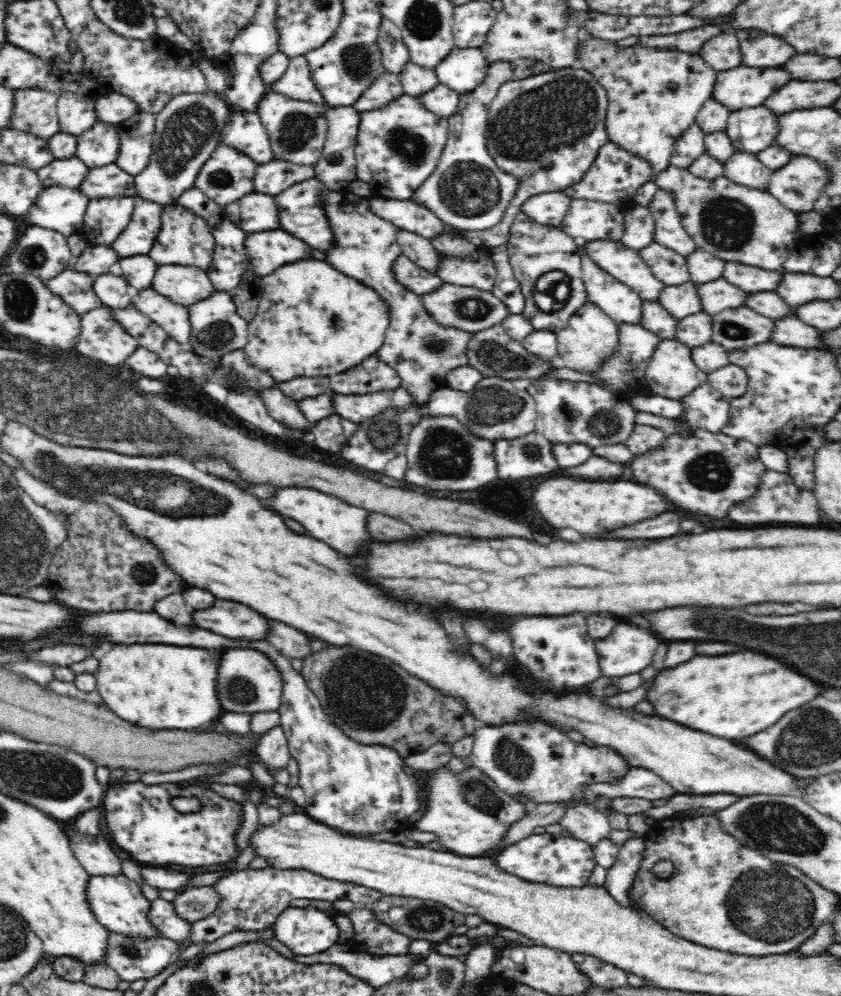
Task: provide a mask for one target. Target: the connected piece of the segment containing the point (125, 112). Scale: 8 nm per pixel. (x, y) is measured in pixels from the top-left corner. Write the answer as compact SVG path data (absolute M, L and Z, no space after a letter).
M110 91L96 100L96 120L104 123L121 123L141 114L134 99Z

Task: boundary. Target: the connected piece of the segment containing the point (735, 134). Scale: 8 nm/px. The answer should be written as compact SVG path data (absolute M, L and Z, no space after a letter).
M767 106L732 111L726 133L735 150L757 154L775 144L779 118Z

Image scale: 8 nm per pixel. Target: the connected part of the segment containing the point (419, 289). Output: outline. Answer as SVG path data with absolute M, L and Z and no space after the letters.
M403 254L396 258L392 271L398 282L416 294L430 294L444 283L437 273L420 268Z

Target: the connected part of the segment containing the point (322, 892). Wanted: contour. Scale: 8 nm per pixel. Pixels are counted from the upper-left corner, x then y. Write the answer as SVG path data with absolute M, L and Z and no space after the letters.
M268 865L262 869L243 869L230 871L211 885L221 898L217 909L204 917L203 920L192 922L190 935L183 941L178 941L180 950L200 944L200 942L214 942L221 936L233 931L266 931L276 923L276 919L289 907L294 898L308 900L352 900L356 905L369 906L383 894L372 888L360 886L356 883L335 881L321 877L304 869L278 869Z

